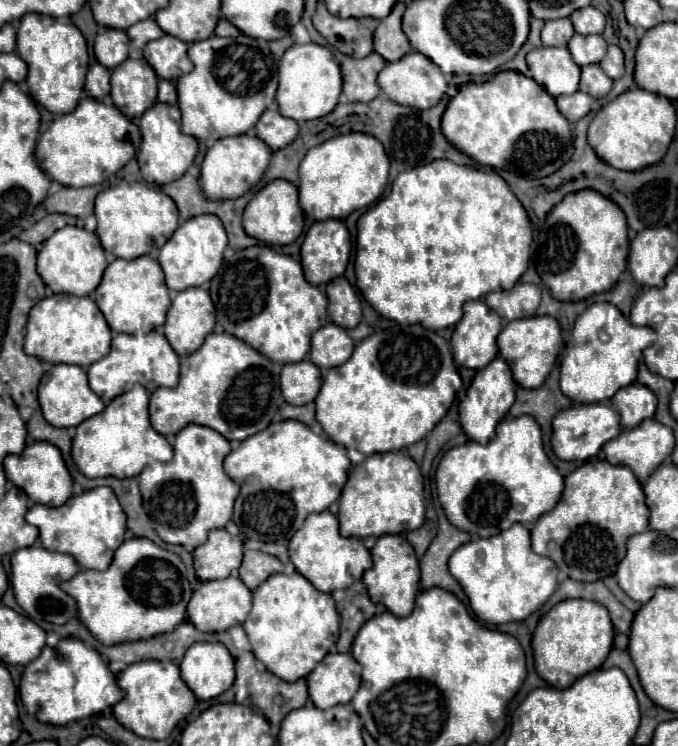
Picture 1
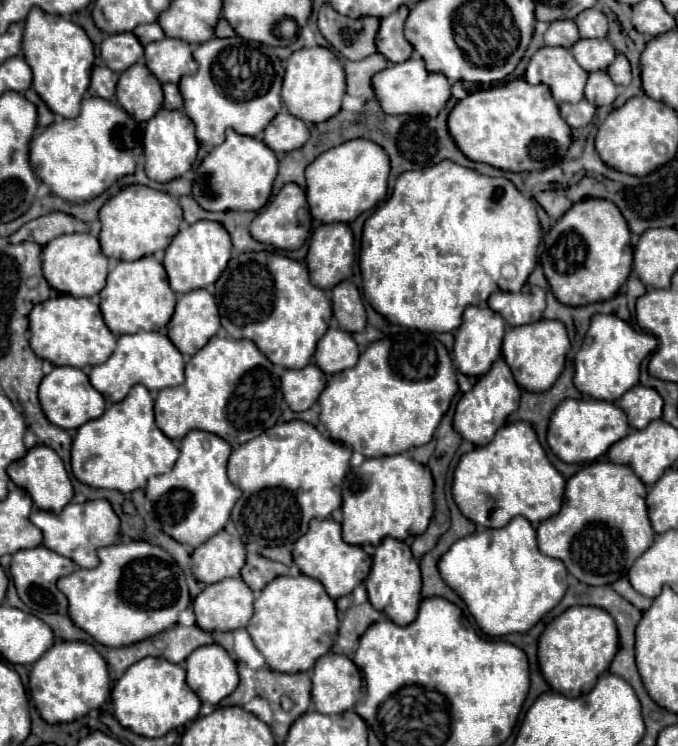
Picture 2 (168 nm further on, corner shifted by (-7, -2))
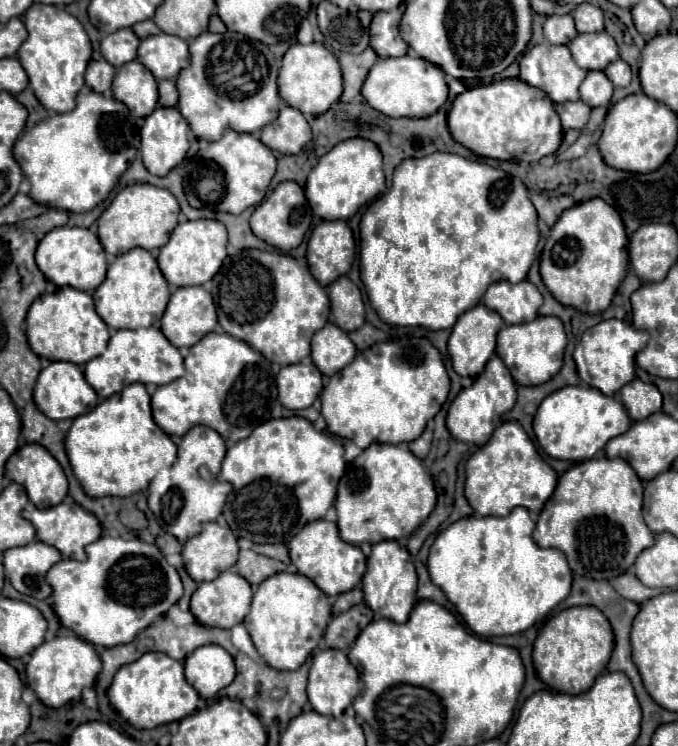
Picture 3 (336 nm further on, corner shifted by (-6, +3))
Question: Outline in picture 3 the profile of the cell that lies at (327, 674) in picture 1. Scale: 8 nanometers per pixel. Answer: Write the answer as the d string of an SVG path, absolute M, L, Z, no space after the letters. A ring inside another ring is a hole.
M331 648L317 650L313 654L313 664L309 670L309 686L307 686L307 696L313 710L323 716L337 718L343 714L347 706L353 704L357 694L359 694L359 674L355 666L349 662L347 654L341 650L331 650Z

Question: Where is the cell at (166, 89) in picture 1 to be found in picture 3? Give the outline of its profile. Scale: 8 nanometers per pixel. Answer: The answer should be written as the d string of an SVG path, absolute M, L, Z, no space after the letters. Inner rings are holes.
M161 80L159 82L159 104L161 106L175 106L179 100L179 92L175 82L171 80Z

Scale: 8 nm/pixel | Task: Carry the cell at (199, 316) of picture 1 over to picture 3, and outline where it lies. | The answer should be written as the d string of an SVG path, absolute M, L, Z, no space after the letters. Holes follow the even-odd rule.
M203 286L177 288L161 318L161 330L175 348L191 348L217 326L211 294Z

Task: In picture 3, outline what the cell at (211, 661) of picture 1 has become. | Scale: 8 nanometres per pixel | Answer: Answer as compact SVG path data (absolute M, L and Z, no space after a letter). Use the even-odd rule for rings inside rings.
M205 644L185 658L185 678L201 698L209 700L233 682L235 662L225 648Z

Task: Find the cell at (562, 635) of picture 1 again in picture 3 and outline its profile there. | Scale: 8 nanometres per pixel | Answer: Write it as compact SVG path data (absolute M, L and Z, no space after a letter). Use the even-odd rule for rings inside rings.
M593 606L565 608L547 620L533 646L533 664L539 678L553 690L581 694L605 670L613 650L613 628L601 610Z

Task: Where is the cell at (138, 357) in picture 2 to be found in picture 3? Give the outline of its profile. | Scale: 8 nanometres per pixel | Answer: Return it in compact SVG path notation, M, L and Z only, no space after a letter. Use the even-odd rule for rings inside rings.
M157 326L137 328L137 330L115 330L107 350L85 364L85 380L101 398L121 392L133 382L163 386L185 374L181 352L165 340L165 334Z

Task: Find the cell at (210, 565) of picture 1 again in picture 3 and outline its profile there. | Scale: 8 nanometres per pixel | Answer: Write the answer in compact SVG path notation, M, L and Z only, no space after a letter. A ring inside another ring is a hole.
M209 522L201 534L189 538L183 546L183 562L195 582L215 580L223 570L237 562L237 536L229 526Z

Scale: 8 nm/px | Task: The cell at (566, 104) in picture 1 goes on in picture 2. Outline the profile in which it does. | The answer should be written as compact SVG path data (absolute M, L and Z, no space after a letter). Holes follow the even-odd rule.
M582 99L578 103L562 103L560 105L560 115L572 129L586 127L592 121L594 111L596 111L596 105L590 105L590 101L586 101L586 99Z

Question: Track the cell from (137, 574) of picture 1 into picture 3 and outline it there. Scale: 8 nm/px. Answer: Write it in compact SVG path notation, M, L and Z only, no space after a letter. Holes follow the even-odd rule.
M103 536L87 546L87 556L85 562L57 562L47 572L47 582L53 586L53 610L61 624L89 644L117 646L131 642L183 596L179 572L167 564L155 544L139 538Z

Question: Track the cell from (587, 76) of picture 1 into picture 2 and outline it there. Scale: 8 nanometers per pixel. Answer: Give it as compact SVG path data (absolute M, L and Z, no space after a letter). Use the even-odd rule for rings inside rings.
M598 71L598 73L590 73L588 83L584 87L584 97L590 103L594 103L596 107L612 105L614 99L618 97L618 89L616 89L614 81L610 81L606 71Z

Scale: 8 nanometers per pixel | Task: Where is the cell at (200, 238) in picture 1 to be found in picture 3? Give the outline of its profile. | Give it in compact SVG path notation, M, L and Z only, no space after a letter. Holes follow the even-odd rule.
M189 220L173 230L173 236L159 252L159 268L171 286L193 286L211 280L227 258L227 230L219 220Z

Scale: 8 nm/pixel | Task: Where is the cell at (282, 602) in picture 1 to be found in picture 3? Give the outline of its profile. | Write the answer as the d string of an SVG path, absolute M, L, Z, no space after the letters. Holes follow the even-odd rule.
M279 572L261 582L251 604L251 612L245 616L247 628L261 658L275 670L297 670L309 654L319 646L323 632L331 620L331 602L325 592L313 584L307 576Z

